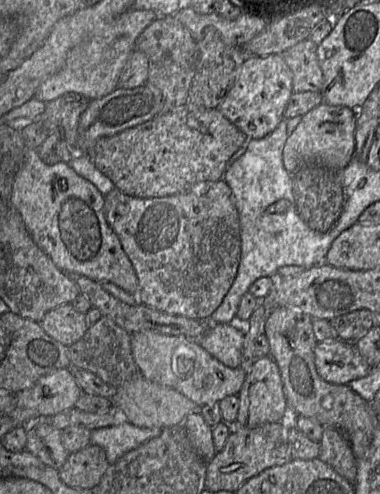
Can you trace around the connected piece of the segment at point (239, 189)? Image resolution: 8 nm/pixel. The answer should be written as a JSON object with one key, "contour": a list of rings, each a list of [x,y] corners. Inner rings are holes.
{"contour":[[[283,118],[280,121],[280,123],[278,124],[278,126],[275,128],[275,130],[273,132],[271,132],[269,135],[267,135],[266,137],[264,137],[262,139],[249,139],[248,140],[248,148],[247,148],[246,152],[237,161],[235,161],[231,165],[229,165],[226,168],[225,172],[224,172],[223,180],[231,188],[231,191],[232,191],[232,193],[234,195],[234,203],[235,203],[236,208],[237,208],[238,213],[239,213],[240,236],[241,236],[241,244],[242,244],[242,246],[241,246],[241,258],[240,258],[240,263],[239,263],[239,267],[238,267],[238,272],[237,272],[236,278],[235,278],[231,288],[227,292],[226,296],[224,297],[222,303],[214,311],[214,313],[211,315],[210,319],[208,320],[210,323],[224,323],[224,324],[237,323],[236,315],[237,315],[237,311],[238,311],[238,308],[239,308],[240,301],[241,301],[242,297],[244,296],[244,294],[249,291],[250,286],[257,279],[259,279],[261,277],[265,277],[265,276],[276,276],[276,273],[277,273],[278,269],[283,267],[283,266],[287,266],[287,265],[310,268],[310,267],[313,267],[313,266],[317,266],[317,265],[326,263],[326,257],[327,257],[327,254],[328,254],[328,252],[329,252],[329,250],[331,248],[331,245],[333,243],[333,241],[338,237],[338,235],[343,230],[343,227],[342,227],[342,224],[343,224],[342,215],[343,215],[343,213],[351,212],[351,210],[352,210],[352,198],[354,198],[354,196],[353,196],[353,193],[351,192],[351,195],[346,195],[345,194],[345,203],[344,203],[342,214],[341,214],[339,220],[337,221],[337,223],[329,231],[327,231],[325,233],[321,233],[321,232],[315,231],[315,230],[311,229],[303,221],[303,219],[300,217],[300,215],[299,215],[299,213],[297,211],[296,201],[295,201],[295,197],[294,197],[294,194],[293,194],[293,175],[285,168],[284,163],[283,163],[283,150],[284,150],[284,146],[285,146],[285,143],[286,143],[288,137],[289,137],[289,134],[287,132],[287,119]],[[280,199],[287,199],[290,202],[290,206],[289,206],[288,210],[286,210],[283,213],[270,213],[270,212],[268,212],[269,206],[271,204],[275,203],[276,201],[280,200]]]}

